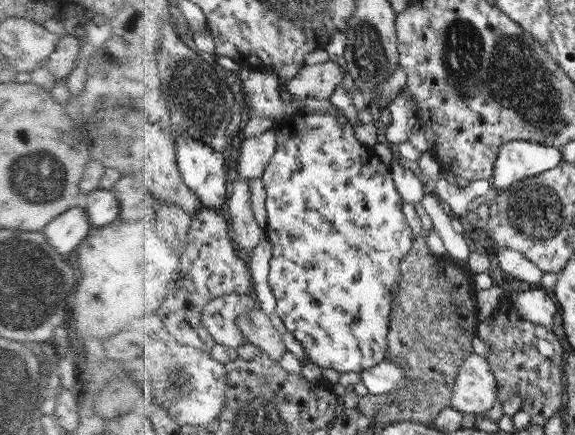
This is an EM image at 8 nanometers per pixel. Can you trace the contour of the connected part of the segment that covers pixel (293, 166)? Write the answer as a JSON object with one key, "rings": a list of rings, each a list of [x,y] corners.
{"rings":[[[297,113],[283,118],[275,129],[279,147],[272,162],[263,176],[267,191],[268,223],[266,226],[268,240],[273,246],[273,257],[270,261],[269,284],[277,298],[277,314],[283,319],[287,330],[293,332],[302,345],[308,349],[312,363],[324,368],[334,368],[339,373],[363,372],[367,368],[378,366],[391,356],[390,336],[388,335],[388,316],[390,304],[394,300],[393,289],[399,284],[402,276],[403,259],[414,248],[414,236],[404,211],[400,194],[394,188],[390,166],[379,160],[378,154],[368,146],[368,142],[360,142],[360,134],[356,134],[354,124],[340,114]]]}

